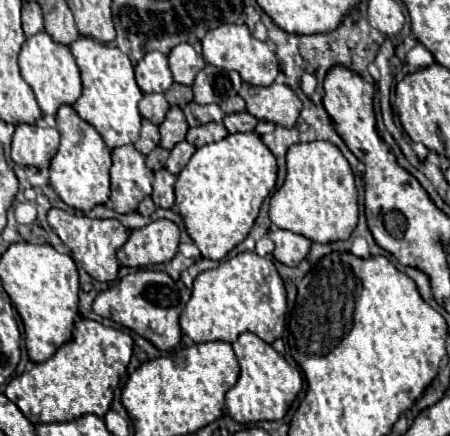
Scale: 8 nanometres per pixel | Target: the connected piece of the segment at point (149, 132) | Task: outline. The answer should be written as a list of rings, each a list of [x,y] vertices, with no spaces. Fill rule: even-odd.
[[[143,120],[143,128],[139,134],[139,140],[135,142],[135,148],[141,154],[149,154],[157,144],[159,144],[159,128],[155,124],[151,124],[149,120]]]

